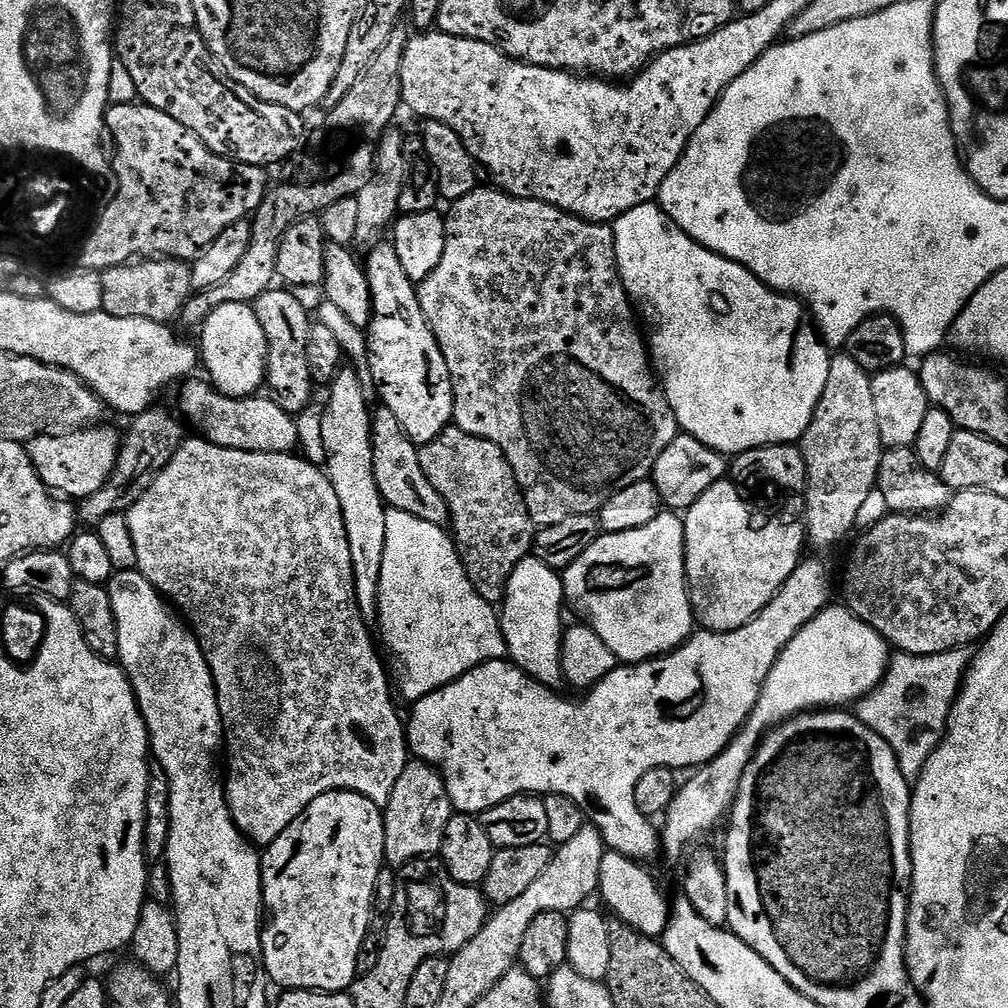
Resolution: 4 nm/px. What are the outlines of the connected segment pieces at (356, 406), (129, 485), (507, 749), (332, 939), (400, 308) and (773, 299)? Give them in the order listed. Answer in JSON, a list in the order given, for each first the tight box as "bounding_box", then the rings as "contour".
[{"bounding_box":[320,366,388,626],"contour":[[[348,366],[341,367],[332,379],[328,392],[328,405],[324,408],[324,417],[320,420],[320,444],[328,455],[326,471],[338,494],[342,508],[342,518],[346,524],[346,538],[350,544],[352,573],[356,605],[360,608],[360,617],[368,626],[378,620],[380,603],[380,575],[382,558],[386,550],[386,514],[388,508],[380,497],[380,491],[374,478],[374,460],[372,458],[372,412],[368,400],[360,389],[360,380],[356,372]]]},{"bounding_box":[78,407,185,525],"contour":[[[150,407],[145,412],[131,417],[129,424],[132,425],[129,426],[128,433],[126,431],[123,433],[120,442],[120,452],[116,456],[116,468],[97,492],[87,496],[85,500],[79,501],[78,516],[83,523],[84,520],[88,523],[85,525],[100,524],[102,518],[115,512],[127,513],[132,504],[138,502],[141,494],[148,489],[150,481],[172,461],[176,451],[184,443],[185,425],[175,415],[172,417],[166,409],[160,407]]]},{"bounding_box":[406,559,832,862],"contour":[[[805,559],[796,567],[792,577],[785,582],[780,593],[762,609],[759,614],[752,619],[746,626],[742,626],[733,632],[709,632],[707,630],[697,631],[688,637],[679,648],[672,649],[667,656],[658,656],[655,660],[644,660],[640,664],[624,664],[616,667],[610,674],[600,676],[596,685],[587,689],[585,700],[563,700],[553,689],[545,684],[538,683],[534,678],[530,678],[515,664],[507,659],[488,660],[485,664],[479,664],[474,670],[462,674],[454,682],[450,682],[445,688],[434,690],[426,694],[421,700],[415,701],[411,705],[412,717],[406,720],[406,735],[408,737],[408,747],[411,755],[417,761],[423,762],[439,772],[444,780],[444,785],[448,791],[448,797],[453,809],[457,813],[467,814],[473,818],[479,817],[480,813],[498,806],[515,796],[525,794],[547,794],[549,796],[565,796],[570,798],[578,807],[582,809],[585,817],[600,831],[600,837],[604,839],[605,849],[617,852],[619,856],[629,856],[637,862],[649,862],[659,853],[662,848],[662,836],[649,817],[638,810],[638,802],[634,802],[634,790],[638,786],[638,778],[646,774],[646,770],[655,768],[670,768],[681,770],[680,768],[695,769],[697,766],[708,764],[720,751],[731,742],[733,736],[744,727],[748,721],[748,716],[754,710],[754,706],[760,697],[762,686],[774,666],[774,662],[779,658],[781,650],[791,642],[791,640],[815,618],[823,608],[829,607],[832,596],[832,580],[828,577],[828,568],[820,560]]]},{"bounding_box":[260,792,385,993],"contour":[[[327,792],[314,798],[306,810],[272,844],[263,849],[260,862],[260,885],[264,895],[263,907],[266,909],[266,923],[260,934],[260,955],[262,968],[273,985],[281,984],[284,990],[307,990],[309,992],[347,993],[357,979],[356,963],[360,960],[360,947],[368,936],[368,923],[372,920],[372,899],[376,896],[376,883],[380,880],[380,867],[385,867],[384,858],[384,817],[381,809],[357,792]]]},{"bounding_box":[362,242,456,446],"contour":[[[376,242],[367,249],[367,252],[368,261],[365,259],[362,267],[368,279],[372,299],[372,320],[366,329],[368,372],[372,375],[372,384],[376,387],[377,394],[380,395],[379,403],[392,411],[394,418],[398,418],[402,430],[412,439],[413,444],[423,446],[432,442],[453,423],[456,399],[452,393],[450,370],[430,330],[426,314],[422,314],[422,306],[416,293],[417,285],[406,274],[406,270],[402,270],[402,262],[398,262],[395,248],[388,242]]]},{"bounding_box":[611,203,832,458],"contour":[[[659,203],[643,204],[634,206],[634,210],[626,210],[626,214],[622,214],[611,225],[611,230],[616,243],[616,265],[620,271],[624,289],[628,291],[628,299],[639,307],[641,304],[642,307],[648,308],[648,313],[642,316],[642,320],[645,325],[646,323],[652,324],[646,328],[646,343],[650,349],[650,360],[658,373],[664,396],[674,410],[677,425],[687,435],[693,436],[695,440],[710,446],[716,452],[724,453],[728,458],[735,458],[741,452],[761,448],[767,444],[796,444],[803,440],[804,432],[810,426],[812,415],[815,414],[818,402],[822,398],[822,390],[826,390],[826,378],[830,378],[830,362],[832,361],[830,349],[818,335],[818,329],[810,319],[805,305],[796,297],[776,292],[767,284],[763,284],[749,268],[744,268],[738,262],[728,260],[724,256],[719,256],[717,252],[704,248],[691,236],[687,236],[664,213]]]}]

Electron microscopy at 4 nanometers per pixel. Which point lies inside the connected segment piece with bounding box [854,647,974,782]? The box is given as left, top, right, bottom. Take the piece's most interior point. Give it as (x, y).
(909, 710)

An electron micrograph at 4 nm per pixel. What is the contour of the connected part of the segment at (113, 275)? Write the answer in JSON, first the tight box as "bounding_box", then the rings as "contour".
{"bounding_box":[103,258,194,323],"contour":[[[144,258],[139,262],[111,268],[103,273],[104,306],[103,311],[111,316],[130,316],[146,318],[160,323],[172,322],[172,319],[183,313],[185,304],[194,295],[192,286],[192,270],[185,261],[169,258]]]}

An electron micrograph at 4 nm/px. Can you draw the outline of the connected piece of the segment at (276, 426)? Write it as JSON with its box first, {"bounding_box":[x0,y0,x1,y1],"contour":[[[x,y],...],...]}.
{"bounding_box":[179,378,300,452],"contour":[[[189,378],[179,385],[179,415],[189,425],[192,423],[203,439],[226,450],[292,452],[295,449],[295,444],[300,440],[300,428],[293,413],[282,410],[282,406],[274,406],[267,395],[223,396],[207,379],[196,379]]]}

